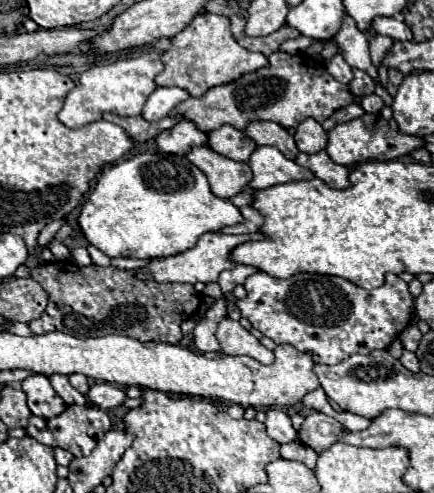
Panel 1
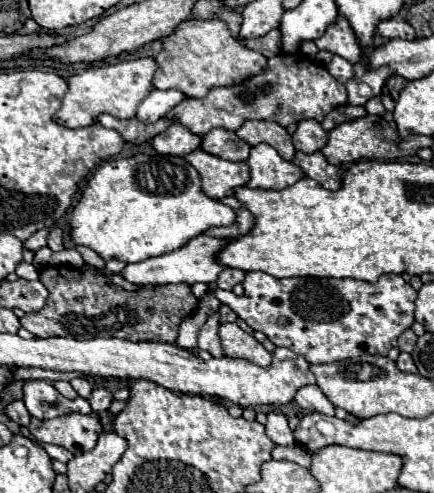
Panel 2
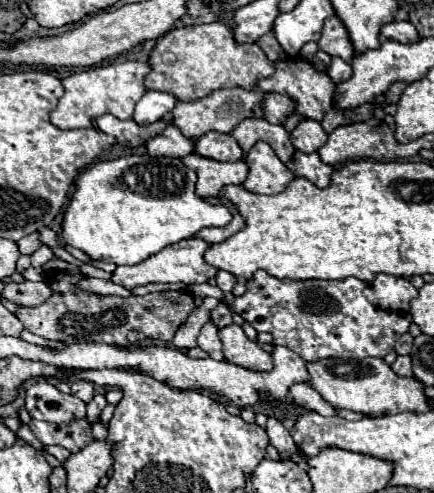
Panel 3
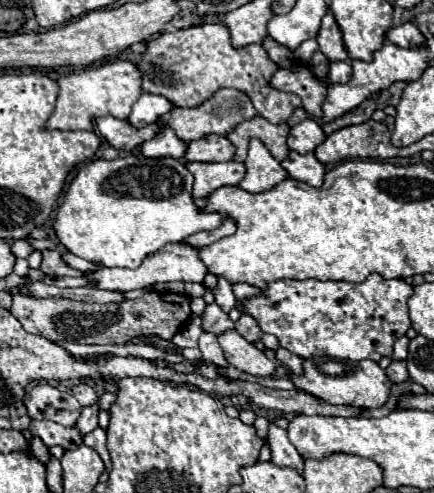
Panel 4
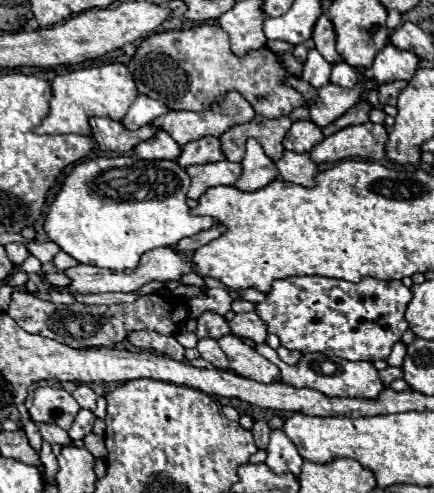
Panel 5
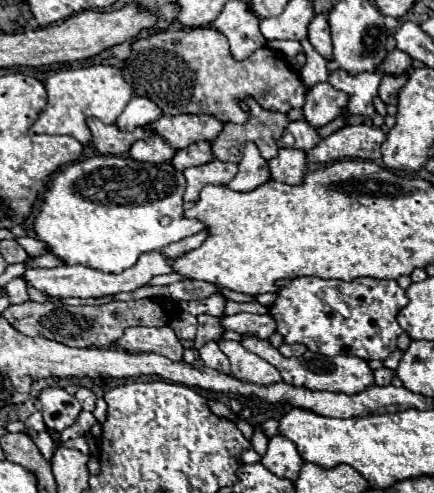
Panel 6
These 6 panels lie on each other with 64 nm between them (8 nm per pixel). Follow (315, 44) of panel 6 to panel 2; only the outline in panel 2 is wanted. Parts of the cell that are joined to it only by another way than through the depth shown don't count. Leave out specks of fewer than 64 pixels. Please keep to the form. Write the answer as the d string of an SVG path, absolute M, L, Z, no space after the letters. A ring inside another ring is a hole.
M338 16L336 22L332 22L324 36L316 40L316 46L320 50L328 50L336 56L342 56L344 60L348 60L350 64L356 64L362 60L362 48L360 48L360 42L356 40L348 20L344 20L344 16Z

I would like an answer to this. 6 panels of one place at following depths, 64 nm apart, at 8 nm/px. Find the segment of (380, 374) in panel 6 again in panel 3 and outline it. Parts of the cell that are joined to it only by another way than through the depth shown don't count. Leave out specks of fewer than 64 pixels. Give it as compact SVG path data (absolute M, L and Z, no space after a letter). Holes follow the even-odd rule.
M398 356L396 362L390 366L398 376L410 376L412 374L412 364L410 364L410 356Z

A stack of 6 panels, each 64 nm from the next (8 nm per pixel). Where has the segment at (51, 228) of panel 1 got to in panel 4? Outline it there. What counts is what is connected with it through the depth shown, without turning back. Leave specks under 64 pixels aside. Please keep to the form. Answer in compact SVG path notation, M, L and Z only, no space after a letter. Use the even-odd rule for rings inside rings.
M16 240L16 242L10 246L10 250L12 250L12 254L14 254L16 258L28 258L34 248L32 248L26 240Z

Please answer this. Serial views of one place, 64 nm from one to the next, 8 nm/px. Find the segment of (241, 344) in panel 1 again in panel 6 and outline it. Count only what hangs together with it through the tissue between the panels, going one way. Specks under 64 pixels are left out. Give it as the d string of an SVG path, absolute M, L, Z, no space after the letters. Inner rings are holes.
M222 340L220 350L228 356L234 378L238 378L242 382L250 382L250 384L260 384L260 386L270 386L270 384L282 382L280 372L276 368L272 368L272 364L268 364L266 360L260 360L256 354L248 352L238 342Z

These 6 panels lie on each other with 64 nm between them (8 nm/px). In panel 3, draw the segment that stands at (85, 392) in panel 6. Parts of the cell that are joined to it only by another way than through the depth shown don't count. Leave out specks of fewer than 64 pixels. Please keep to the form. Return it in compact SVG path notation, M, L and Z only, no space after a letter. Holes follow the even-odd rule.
M76 380L76 382L70 382L70 388L72 388L72 394L76 398L80 398L82 402L90 402L94 398L94 384L86 382L86 380Z

